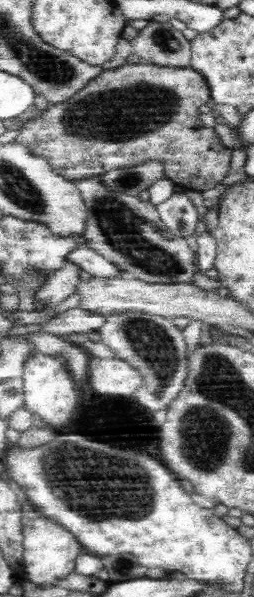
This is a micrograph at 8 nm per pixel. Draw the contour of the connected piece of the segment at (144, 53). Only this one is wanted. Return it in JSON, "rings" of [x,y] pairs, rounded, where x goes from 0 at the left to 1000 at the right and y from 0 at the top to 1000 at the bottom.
{"rings":[[[606,34],[551,52],[531,74],[508,77],[472,67],[453,72],[453,89],[413,107],[406,117],[445,116],[496,107],[516,89],[634,112],[744,112],[756,106],[756,69],[732,57],[697,52],[673,39],[622,39]]]}

